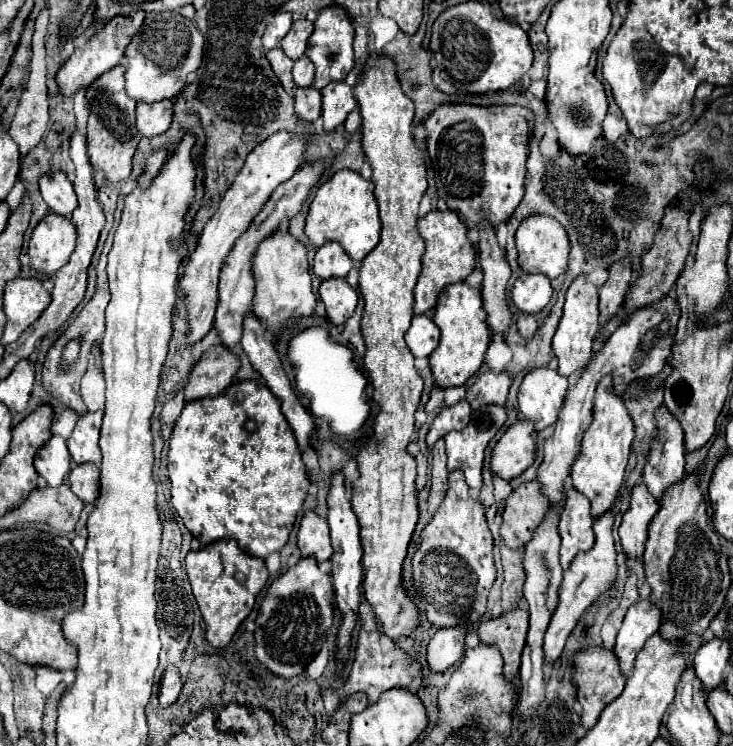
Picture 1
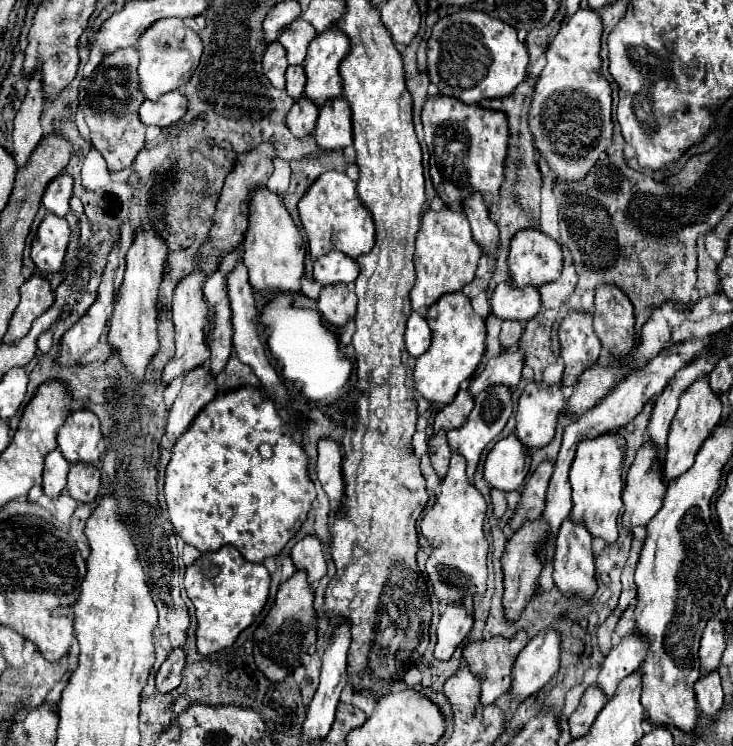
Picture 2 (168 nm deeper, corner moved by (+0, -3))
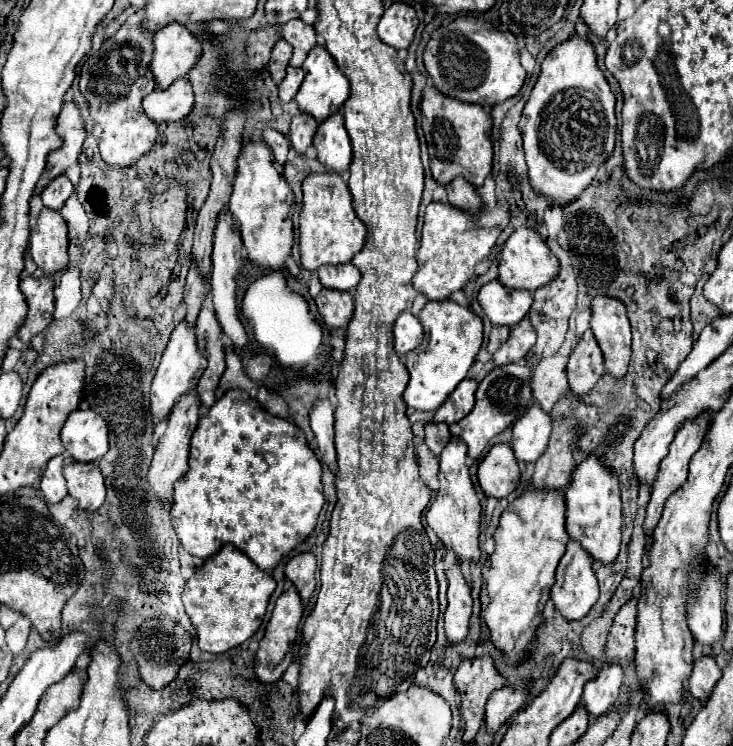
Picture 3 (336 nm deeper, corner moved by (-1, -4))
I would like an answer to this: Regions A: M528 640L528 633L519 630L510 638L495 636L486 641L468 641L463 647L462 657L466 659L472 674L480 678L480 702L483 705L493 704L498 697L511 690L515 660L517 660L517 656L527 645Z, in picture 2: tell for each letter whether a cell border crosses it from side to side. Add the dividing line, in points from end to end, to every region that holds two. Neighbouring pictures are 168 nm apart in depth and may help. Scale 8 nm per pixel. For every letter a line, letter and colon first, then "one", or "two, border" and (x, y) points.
A: one

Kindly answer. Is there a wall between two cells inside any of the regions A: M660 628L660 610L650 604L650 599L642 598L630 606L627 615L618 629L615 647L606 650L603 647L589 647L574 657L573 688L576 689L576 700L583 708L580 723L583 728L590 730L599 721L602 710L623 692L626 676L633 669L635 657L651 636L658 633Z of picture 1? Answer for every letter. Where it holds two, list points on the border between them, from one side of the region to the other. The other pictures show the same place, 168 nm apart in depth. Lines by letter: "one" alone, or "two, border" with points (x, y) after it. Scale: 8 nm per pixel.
A: two, border (612, 650), (619, 670), (625, 677)

